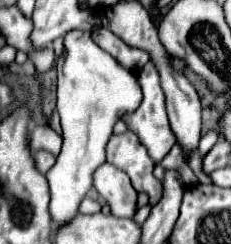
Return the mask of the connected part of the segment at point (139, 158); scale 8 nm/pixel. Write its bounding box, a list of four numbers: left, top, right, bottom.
[105,131,163,207]

